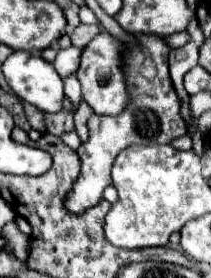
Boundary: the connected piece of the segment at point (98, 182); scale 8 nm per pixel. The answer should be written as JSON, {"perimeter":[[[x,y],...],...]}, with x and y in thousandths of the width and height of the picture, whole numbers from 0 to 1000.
{"perimeter":[[[645,122],[645,144],[645,165],[588,165],[578,187],[578,259],[597,273],[616,367],[559,417],[436,410],[417,432],[427,496],[370,532],[389,612],[303,719],[303,748],[332,770],[389,770],[483,719],[493,676],[531,662],[521,612],[540,568],[588,532],[626,518],[796,518],[806,504],[882,482],[882,439],[853,417],[853,360],[796,266],[796,194],[815,173],[749,122]]]}

